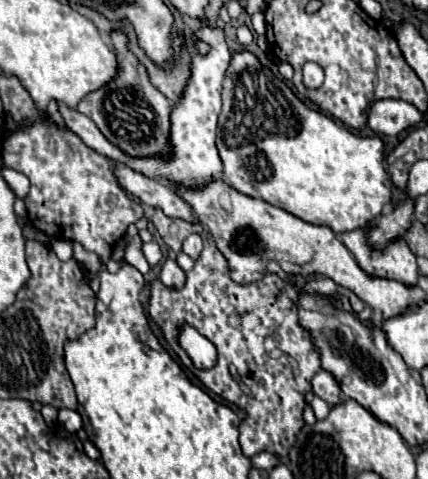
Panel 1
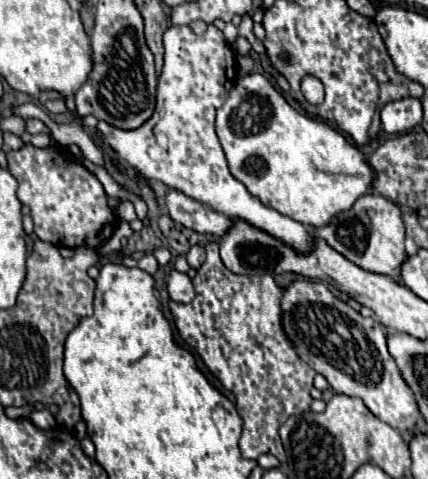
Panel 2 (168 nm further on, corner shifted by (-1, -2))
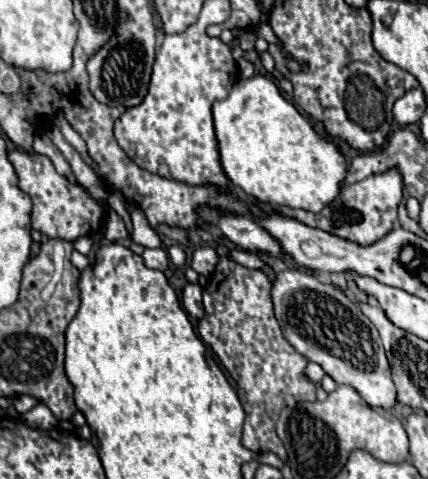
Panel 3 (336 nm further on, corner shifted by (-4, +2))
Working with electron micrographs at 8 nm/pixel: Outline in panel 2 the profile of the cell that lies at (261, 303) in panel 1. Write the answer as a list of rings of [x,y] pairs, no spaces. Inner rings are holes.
[[[213,241],[205,245],[205,251],[207,251],[207,259],[205,259],[205,263],[197,269],[197,275],[195,275],[195,279],[193,279],[195,293],[197,293],[195,299],[193,299],[191,303],[187,303],[187,305],[185,305],[185,303],[169,301],[169,311],[171,311],[171,315],[173,315],[173,321],[175,321],[175,327],[177,327],[179,335],[181,335],[181,339],[183,339],[189,347],[193,347],[193,349],[197,351],[197,355],[201,357],[201,361],[205,363],[205,367],[211,371],[211,375],[217,377],[219,383],[235,395],[235,399],[237,399],[237,409],[239,409],[239,415],[241,415],[241,419],[243,419],[243,433],[241,433],[239,440],[241,455],[243,455],[245,459],[256,460],[257,457],[263,455],[263,453],[271,453],[271,455],[275,455],[281,463],[284,463],[287,461],[287,454],[283,445],[281,445],[281,439],[279,439],[279,427],[281,427],[291,415],[299,415],[299,413],[309,411],[309,405],[311,405],[311,395],[309,395],[309,391],[313,389],[315,371],[313,371],[305,361],[301,361],[299,355],[295,355],[295,347],[291,347],[291,341],[287,339],[287,335],[283,335],[283,327],[281,327],[281,307],[279,307],[279,301],[281,301],[281,297],[283,297],[283,289],[275,283],[275,279],[273,279],[271,275],[251,275],[251,277],[247,277],[247,275],[235,275],[235,273],[231,273],[231,271],[223,265],[223,261],[221,261],[221,257],[219,257],[219,245],[213,243]]]

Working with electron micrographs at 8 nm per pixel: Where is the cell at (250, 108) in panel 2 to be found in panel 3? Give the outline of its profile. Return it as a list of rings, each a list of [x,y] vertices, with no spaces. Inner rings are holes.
[[[262,75],[240,79],[226,99],[212,105],[212,117],[222,171],[236,189],[244,191],[244,195],[270,205],[288,205],[318,213],[340,193],[340,183],[348,171],[344,155],[330,141],[316,135],[310,121],[280,95],[270,79]]]

